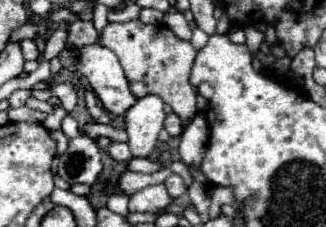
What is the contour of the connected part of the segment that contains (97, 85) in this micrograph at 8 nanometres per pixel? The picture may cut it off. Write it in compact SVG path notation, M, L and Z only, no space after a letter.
M100 42L78 48L76 66L78 72L90 82L92 90L98 94L108 112L122 116L130 106L136 104L118 56Z

